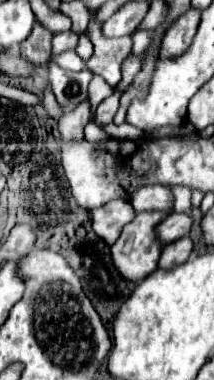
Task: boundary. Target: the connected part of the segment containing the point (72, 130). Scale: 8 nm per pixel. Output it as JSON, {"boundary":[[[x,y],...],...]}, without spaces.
{"boundary":[[[87,100],[83,104],[79,104],[73,112],[63,114],[59,118],[59,132],[61,132],[61,140],[63,142],[83,142],[83,128],[91,118],[91,108],[87,104]]]}

